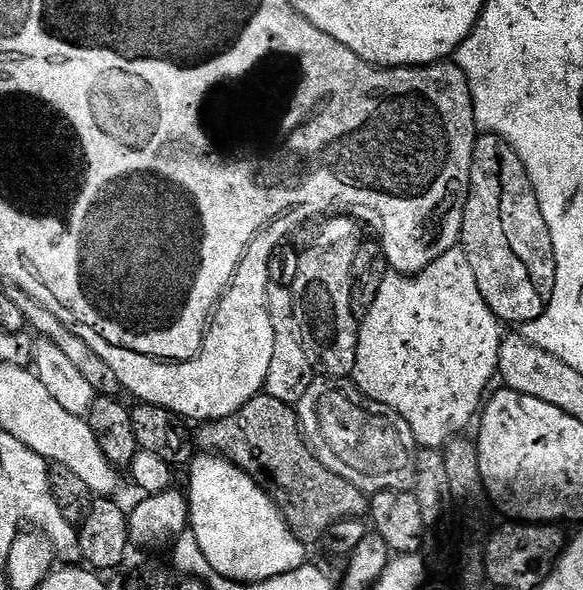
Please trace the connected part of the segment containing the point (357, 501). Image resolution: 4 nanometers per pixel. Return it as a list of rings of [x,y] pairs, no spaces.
[[[264,394],[252,396],[235,414],[222,420],[210,420],[196,429],[195,444],[202,453],[216,454],[243,469],[268,492],[292,528],[295,538],[312,546],[327,534],[327,526],[335,526],[347,518],[361,518],[369,511],[370,497],[359,486],[339,478],[307,446],[297,421],[294,405],[279,402]]]

